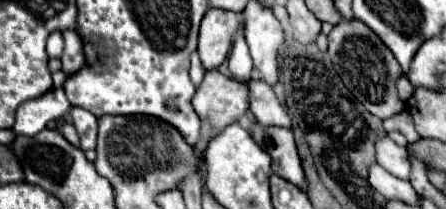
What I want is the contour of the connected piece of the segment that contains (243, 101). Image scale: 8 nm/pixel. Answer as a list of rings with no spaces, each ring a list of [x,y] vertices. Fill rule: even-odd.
[[[208,70],[208,72],[204,74],[202,84],[198,86],[198,90],[196,90],[196,94],[194,94],[192,104],[194,104],[196,112],[198,112],[200,118],[202,118],[202,124],[206,126],[206,130],[202,130],[202,142],[196,144],[196,150],[198,150],[198,152],[204,152],[206,142],[212,138],[212,134],[218,134],[218,132],[224,130],[226,126],[238,122],[238,118],[248,112],[248,108],[250,108],[248,86],[242,84],[242,82],[230,80],[228,76],[224,76],[224,74],[218,72],[218,70]]]

